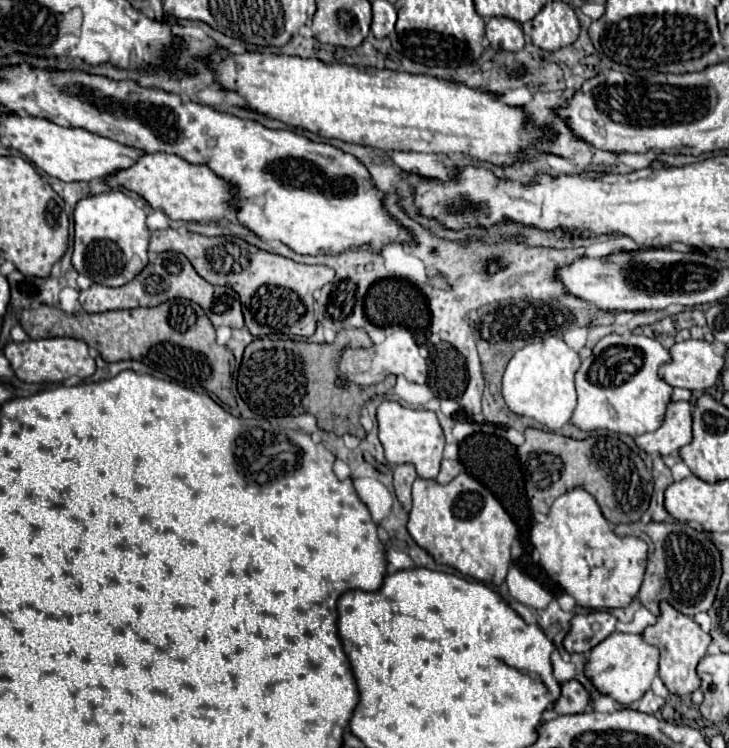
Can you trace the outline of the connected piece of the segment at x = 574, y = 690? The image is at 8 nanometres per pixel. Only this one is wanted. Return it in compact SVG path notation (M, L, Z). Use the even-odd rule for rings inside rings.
M568 680L562 684L560 698L552 704L552 710L558 714L578 714L588 708L590 696L584 686L576 680Z

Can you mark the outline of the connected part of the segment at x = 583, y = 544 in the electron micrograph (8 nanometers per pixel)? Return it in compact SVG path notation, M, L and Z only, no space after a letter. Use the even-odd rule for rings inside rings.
M584 488L562 494L554 500L548 514L534 518L530 543L534 547L532 560L582 608L626 608L642 586L648 554L646 542L634 536L618 538L596 500Z

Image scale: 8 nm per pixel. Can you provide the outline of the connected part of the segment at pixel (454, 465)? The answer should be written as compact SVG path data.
M442 460L440 474L436 476L438 484L448 484L452 478L456 478L460 472L464 472L464 466L458 460Z

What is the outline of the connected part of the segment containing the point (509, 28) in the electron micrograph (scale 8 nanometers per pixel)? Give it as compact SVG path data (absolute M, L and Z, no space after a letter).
M490 18L486 24L486 38L492 48L518 52L524 48L524 34L518 22L510 18Z

